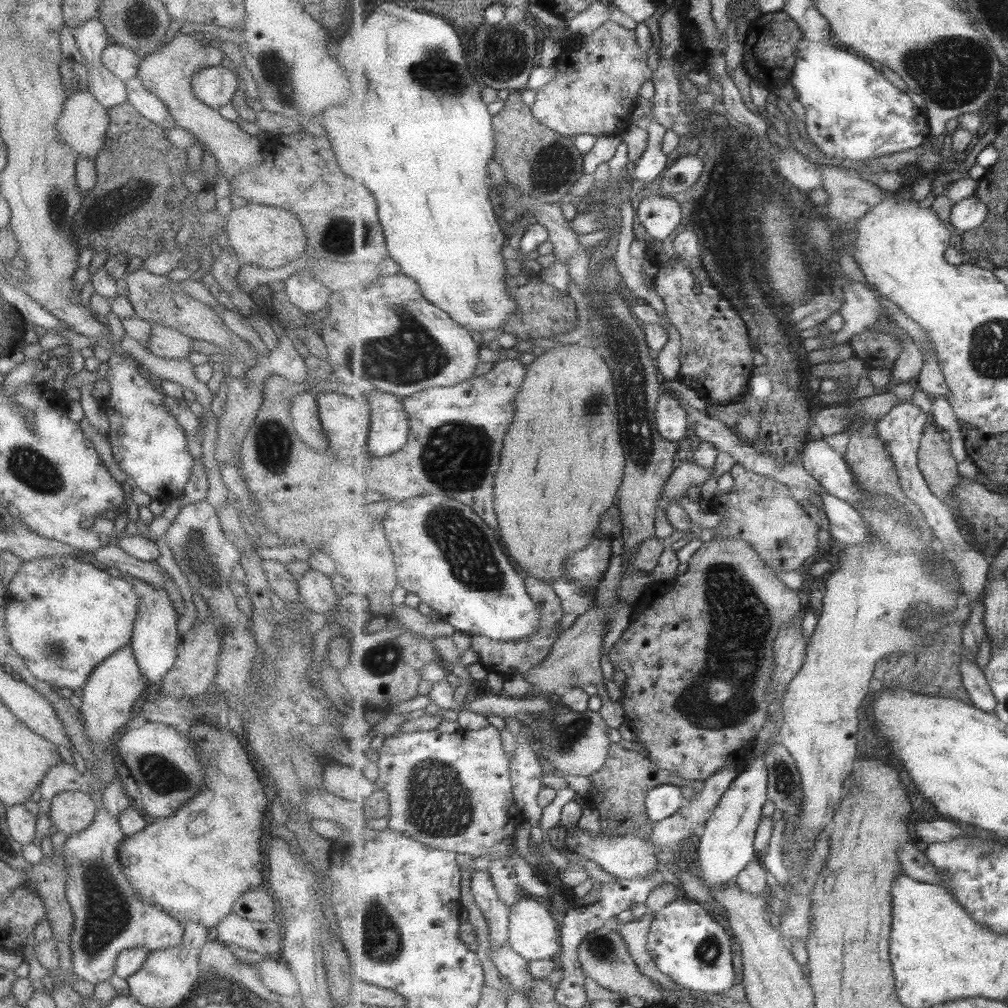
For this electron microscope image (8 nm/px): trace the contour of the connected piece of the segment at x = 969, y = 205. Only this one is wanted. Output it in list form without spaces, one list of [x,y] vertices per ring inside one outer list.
[[[974,195],[954,205],[951,222],[958,232],[963,233],[980,228],[988,216],[990,216],[988,205]]]

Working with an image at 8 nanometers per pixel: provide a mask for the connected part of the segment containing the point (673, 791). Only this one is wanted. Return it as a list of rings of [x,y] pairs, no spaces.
[[[668,784],[650,792],[647,804],[651,821],[660,823],[674,817],[685,806],[687,800],[685,788]]]

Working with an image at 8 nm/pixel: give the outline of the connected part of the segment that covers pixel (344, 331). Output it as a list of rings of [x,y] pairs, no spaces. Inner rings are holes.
[[[406,274],[382,277],[379,284],[346,288],[334,293],[326,312],[321,337],[333,368],[333,384],[346,390],[367,387],[397,394],[403,398],[438,386],[456,386],[474,378],[480,364],[480,349],[470,330],[441,307],[425,298],[420,284]]]

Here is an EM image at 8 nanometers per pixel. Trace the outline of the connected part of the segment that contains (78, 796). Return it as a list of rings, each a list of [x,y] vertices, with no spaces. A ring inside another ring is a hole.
[[[83,791],[62,792],[54,796],[50,807],[51,823],[68,836],[86,831],[98,813],[96,803]]]

